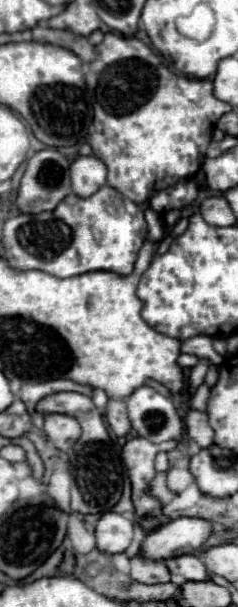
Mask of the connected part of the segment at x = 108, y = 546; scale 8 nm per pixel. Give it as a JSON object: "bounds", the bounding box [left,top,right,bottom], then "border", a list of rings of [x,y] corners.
{"bounds":[95,513,133,553],"border":[[[103,513],[95,527],[97,549],[103,553],[123,553],[133,539],[133,523],[119,513]]]}

